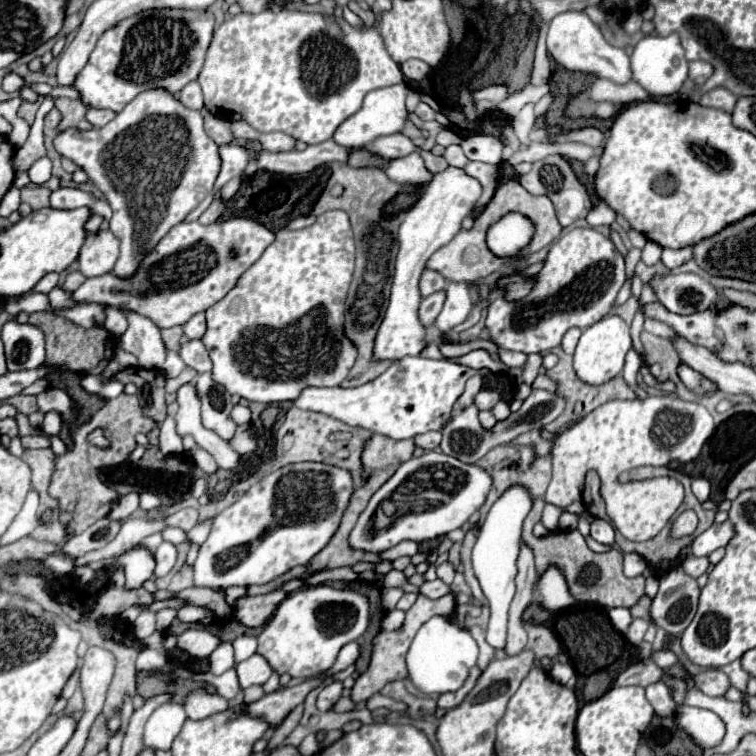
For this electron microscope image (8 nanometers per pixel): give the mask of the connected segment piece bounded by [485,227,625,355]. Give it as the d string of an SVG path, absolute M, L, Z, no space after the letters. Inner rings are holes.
M569 229L551 243L543 267L533 275L533 289L519 301L495 299L489 305L485 325L491 339L509 351L541 353L557 347L571 327L587 329L603 319L625 281L625 261L613 241L595 229Z

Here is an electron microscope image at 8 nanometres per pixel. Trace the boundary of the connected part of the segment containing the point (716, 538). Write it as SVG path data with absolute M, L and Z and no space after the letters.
M725 521L725 523L721 523L721 525L713 523L707 531L703 531L703 533L695 539L691 551L693 551L693 555L697 555L697 557L703 557L703 555L707 557L707 555L711 555L715 549L725 547L725 545L733 539L733 535L735 535L735 527L733 527L731 521Z

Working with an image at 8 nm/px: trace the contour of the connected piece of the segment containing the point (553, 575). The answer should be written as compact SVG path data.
M549 567L537 581L537 597L541 605L549 611L559 611L575 603L571 593L567 591L567 583L563 573L557 567Z

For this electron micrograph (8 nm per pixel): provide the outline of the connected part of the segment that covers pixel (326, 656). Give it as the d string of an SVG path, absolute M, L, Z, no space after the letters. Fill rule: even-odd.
M303 585L299 591L289 593L279 603L273 617L263 625L263 631L257 635L259 641L257 653L263 655L279 675L289 673L291 677L307 679L327 671L333 665L339 649L351 639L359 639L365 633L367 625L369 625L369 599L363 593L355 589L335 589L329 585Z

